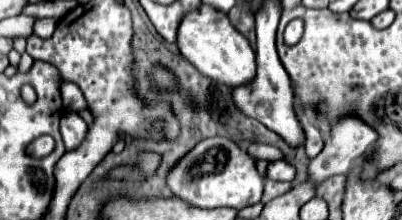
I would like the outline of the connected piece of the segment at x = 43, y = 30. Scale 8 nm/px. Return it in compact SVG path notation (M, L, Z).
M39 19L39 23L35 23L35 35L41 39L49 39L55 27L57 27L57 19Z

